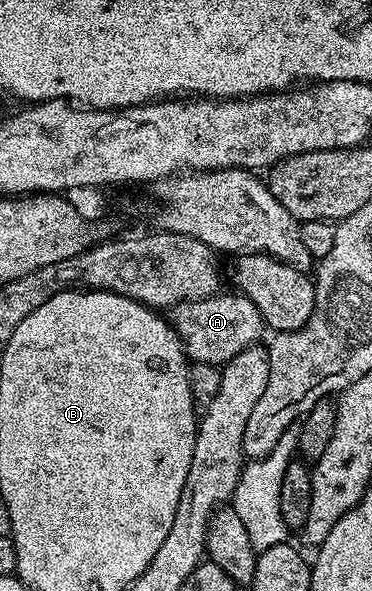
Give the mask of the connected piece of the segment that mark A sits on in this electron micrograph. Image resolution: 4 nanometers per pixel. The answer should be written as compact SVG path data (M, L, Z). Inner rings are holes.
M219 292L213 298L192 300L176 304L168 314L168 321L182 341L182 348L191 363L203 362L219 368L225 366L232 356L244 352L249 346L259 345L258 338L264 331L264 323L256 304L244 295Z

